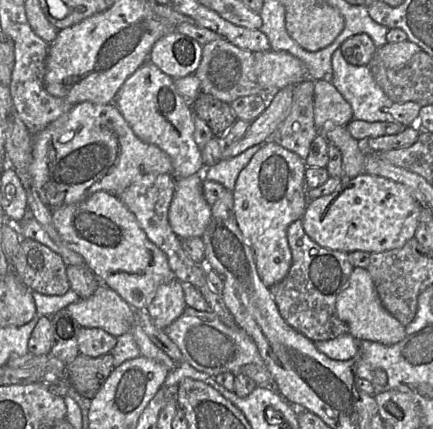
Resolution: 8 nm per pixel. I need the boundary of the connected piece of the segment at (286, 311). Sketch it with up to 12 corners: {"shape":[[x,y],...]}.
{"shape":[[289,225],[291,267],[269,287],[281,316],[313,342],[348,334],[335,308],[348,253]]}

